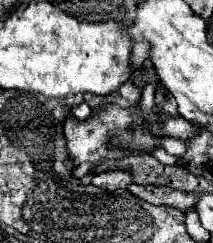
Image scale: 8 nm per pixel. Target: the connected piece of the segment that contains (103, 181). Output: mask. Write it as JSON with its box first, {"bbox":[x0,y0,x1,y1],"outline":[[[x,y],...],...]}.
{"bbox":[91,170,133,190],"outline":[[[109,170],[109,172],[97,174],[91,184],[105,190],[117,190],[117,188],[127,188],[131,180],[133,180],[133,174],[129,170]]]}

